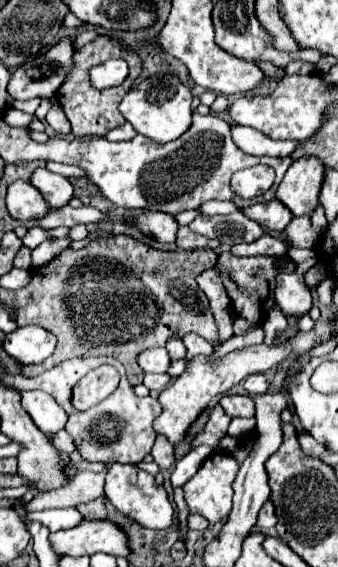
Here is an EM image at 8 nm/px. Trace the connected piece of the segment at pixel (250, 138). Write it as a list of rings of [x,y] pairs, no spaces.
[[[242,125],[232,127],[232,139],[248,155],[284,157],[284,155],[290,155],[298,145],[298,143],[292,143],[292,141],[268,139],[268,135],[260,135],[260,131],[252,131],[250,127],[242,127]]]

